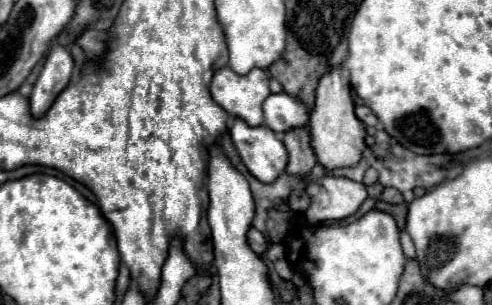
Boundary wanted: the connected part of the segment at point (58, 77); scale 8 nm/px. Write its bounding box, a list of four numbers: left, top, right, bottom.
[28,45,74,119]

